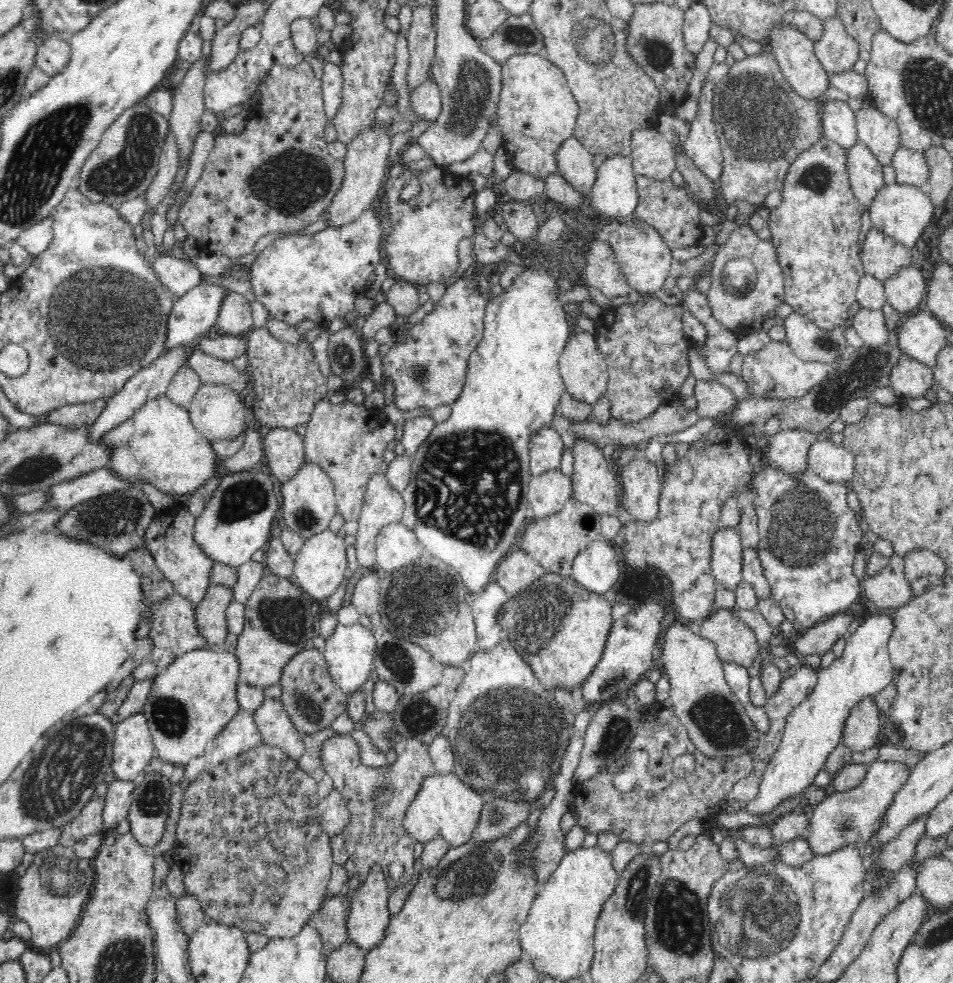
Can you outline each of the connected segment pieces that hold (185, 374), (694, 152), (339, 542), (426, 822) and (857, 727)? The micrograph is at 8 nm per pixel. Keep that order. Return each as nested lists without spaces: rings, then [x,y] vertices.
[[[188,364],[180,365],[170,379],[165,395],[178,406],[188,410],[189,404],[202,385],[198,373]]]
[[[704,80],[698,96],[698,114],[691,121],[683,149],[696,167],[717,184],[723,167],[723,153],[714,123],[714,94],[714,82]]]
[[[326,529],[305,539],[300,547],[299,554],[293,557],[293,581],[310,597],[321,604],[330,598],[347,575],[347,547],[349,542],[338,536],[338,533]]]
[[[454,770],[447,773],[432,773],[421,780],[418,792],[410,801],[405,812],[404,827],[406,827],[406,831],[408,831],[417,842],[422,844],[426,844],[428,840],[432,840],[432,838],[438,835],[446,837],[451,843],[451,847],[471,843],[472,832],[474,832],[478,824],[479,816],[486,799],[487,797],[482,794],[477,794],[474,788],[467,785],[463,780],[460,780]]]
[[[862,698],[844,719],[841,740],[854,752],[872,748],[878,745],[882,720],[873,698]]]

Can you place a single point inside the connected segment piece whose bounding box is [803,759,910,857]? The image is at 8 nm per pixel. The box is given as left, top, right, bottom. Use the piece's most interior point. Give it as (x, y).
(843, 819)

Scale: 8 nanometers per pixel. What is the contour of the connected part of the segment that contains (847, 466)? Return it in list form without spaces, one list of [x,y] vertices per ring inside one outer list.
[[[830,439],[815,440],[807,452],[807,466],[821,478],[836,480],[846,484],[854,470],[853,454],[842,445]]]

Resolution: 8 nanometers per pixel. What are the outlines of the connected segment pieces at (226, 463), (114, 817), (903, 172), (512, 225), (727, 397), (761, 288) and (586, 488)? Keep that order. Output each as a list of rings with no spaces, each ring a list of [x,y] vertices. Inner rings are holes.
[[[254,426],[246,429],[246,438],[241,449],[234,456],[221,461],[223,472],[234,472],[252,469],[263,455],[263,430]]]
[[[118,779],[106,786],[101,817],[107,831],[115,831],[118,824],[127,818],[134,786],[135,782],[124,782]]]
[[[899,147],[891,165],[896,172],[896,182],[925,188],[929,177],[929,166],[922,153]]]
[[[512,199],[500,203],[499,207],[507,230],[512,232],[520,243],[534,239],[537,228],[540,226],[541,216],[534,214],[532,202],[518,202]]]
[[[697,380],[694,384],[696,414],[702,419],[716,417],[736,404],[736,396],[728,387],[717,381]]]
[[[744,223],[732,231],[728,240],[720,248],[718,247],[717,253],[712,259],[709,274],[711,283],[706,295],[710,307],[712,307],[712,313],[724,327],[728,327],[730,330],[738,328],[738,326],[746,326],[756,318],[760,319],[763,315],[775,312],[777,306],[783,302],[784,277],[775,246],[770,240],[760,238],[756,231],[748,228]],[[734,258],[749,258],[754,268],[758,270],[756,281],[752,281],[742,292],[728,289],[722,276],[726,264]]]
[[[578,437],[571,448],[574,459],[570,476],[573,482],[572,498],[588,504],[598,516],[615,514],[618,506],[616,478],[614,472],[608,467],[609,461],[602,449],[596,441],[587,437]]]

